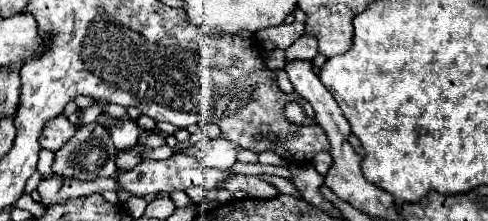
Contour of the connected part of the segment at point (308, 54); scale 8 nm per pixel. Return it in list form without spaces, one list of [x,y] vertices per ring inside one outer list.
[[[302,35],[300,39],[296,39],[288,49],[286,49],[286,63],[290,61],[312,61],[318,53],[318,41],[316,37],[308,37],[308,35]]]

